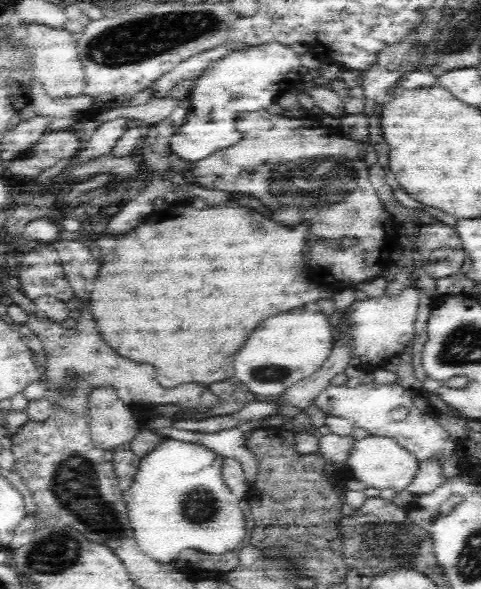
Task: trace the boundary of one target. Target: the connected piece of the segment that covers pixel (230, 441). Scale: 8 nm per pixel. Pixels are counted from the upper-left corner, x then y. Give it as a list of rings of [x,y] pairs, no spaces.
[[[274,414],[274,416],[266,418],[264,424],[244,422],[244,424],[240,424],[240,426],[230,428],[230,430],[224,430],[214,434],[178,430],[173,426],[168,428],[154,428],[152,431],[164,439],[202,443],[202,445],[206,445],[206,448],[209,448],[210,451],[222,455],[223,458],[238,459],[238,461],[242,463],[246,482],[251,485],[257,477],[257,462],[254,454],[246,448],[245,442],[247,435],[254,429],[260,428],[260,426],[263,428],[266,426],[282,426],[286,420],[286,417],[280,414]]]

